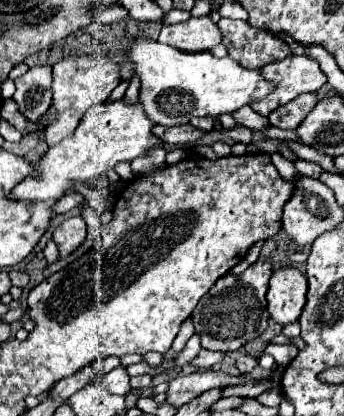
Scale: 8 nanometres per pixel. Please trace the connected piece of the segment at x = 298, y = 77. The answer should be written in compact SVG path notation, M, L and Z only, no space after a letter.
M292 54L280 62L272 62L262 68L262 74L266 80L278 84L278 88L268 98L252 104L252 108L262 116L268 116L272 110L292 102L300 94L318 92L326 82L326 74L320 70L318 62L306 54Z

